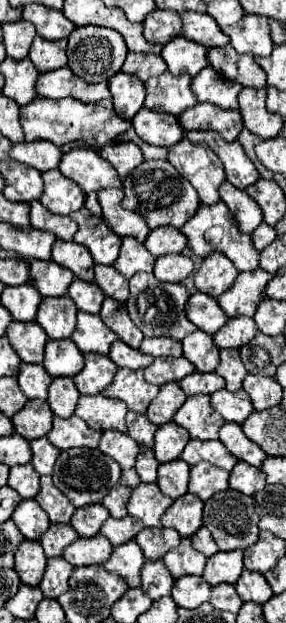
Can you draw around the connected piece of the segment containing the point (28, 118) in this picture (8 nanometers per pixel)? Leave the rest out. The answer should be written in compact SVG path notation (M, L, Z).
M37 97L35 101L21 107L21 127L25 131L25 141L35 139L47 139L55 143L57 147L65 143L77 143L83 141L89 147L103 147L123 135L131 129L131 121L119 119L119 115L113 109L111 99L101 99L95 103L81 103L77 99L65 97L65 99L45 99Z

